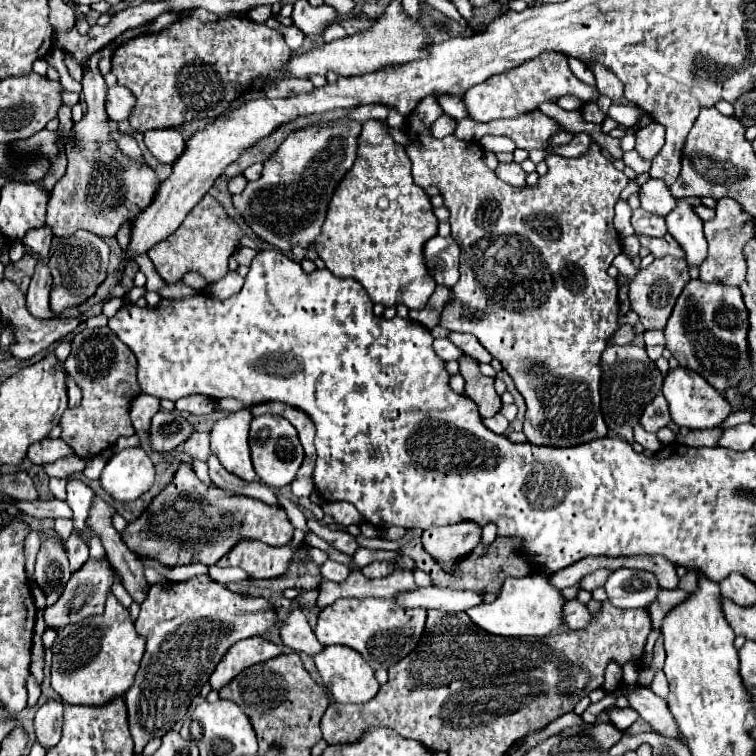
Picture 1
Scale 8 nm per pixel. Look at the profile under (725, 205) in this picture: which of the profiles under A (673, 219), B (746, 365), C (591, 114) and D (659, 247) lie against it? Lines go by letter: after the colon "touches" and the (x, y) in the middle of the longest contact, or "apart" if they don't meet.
A: touches (707, 244)
B: touches (718, 283)
C: apart
D: apart

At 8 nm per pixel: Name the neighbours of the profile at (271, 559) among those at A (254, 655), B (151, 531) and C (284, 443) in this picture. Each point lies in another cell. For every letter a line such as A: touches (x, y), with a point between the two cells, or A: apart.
A: apart
B: touches (254, 539)
C: apart

